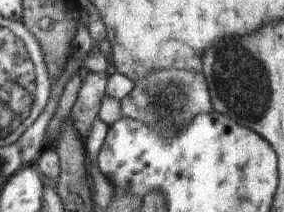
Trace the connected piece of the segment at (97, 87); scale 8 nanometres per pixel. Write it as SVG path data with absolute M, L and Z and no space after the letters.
M89 71L82 80L79 94L73 105L70 116L74 121L75 128L83 138L89 134L91 125L95 117L98 116L101 101L106 95L106 84L109 73L95 73Z

